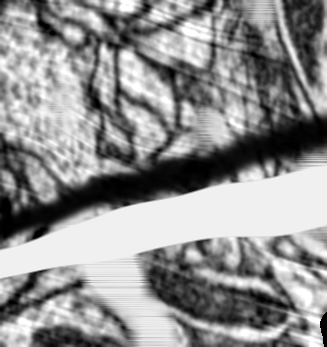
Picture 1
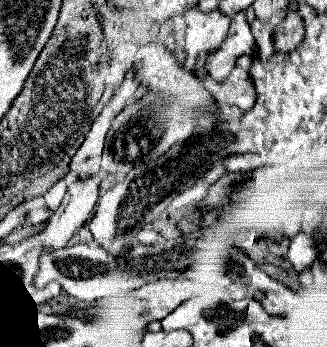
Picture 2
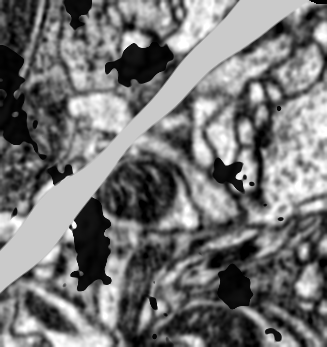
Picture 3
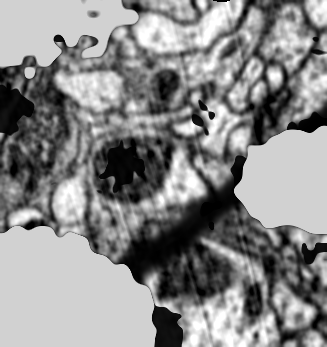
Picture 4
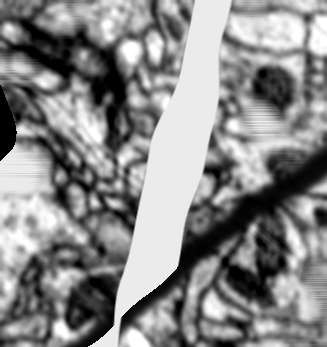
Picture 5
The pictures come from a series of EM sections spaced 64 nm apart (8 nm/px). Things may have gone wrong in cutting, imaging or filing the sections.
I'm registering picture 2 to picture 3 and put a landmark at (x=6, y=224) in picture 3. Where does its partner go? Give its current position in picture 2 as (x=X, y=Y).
(x=40, y=197)

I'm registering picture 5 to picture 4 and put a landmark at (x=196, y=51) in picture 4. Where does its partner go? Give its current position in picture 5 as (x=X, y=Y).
(x=236, y=38)

